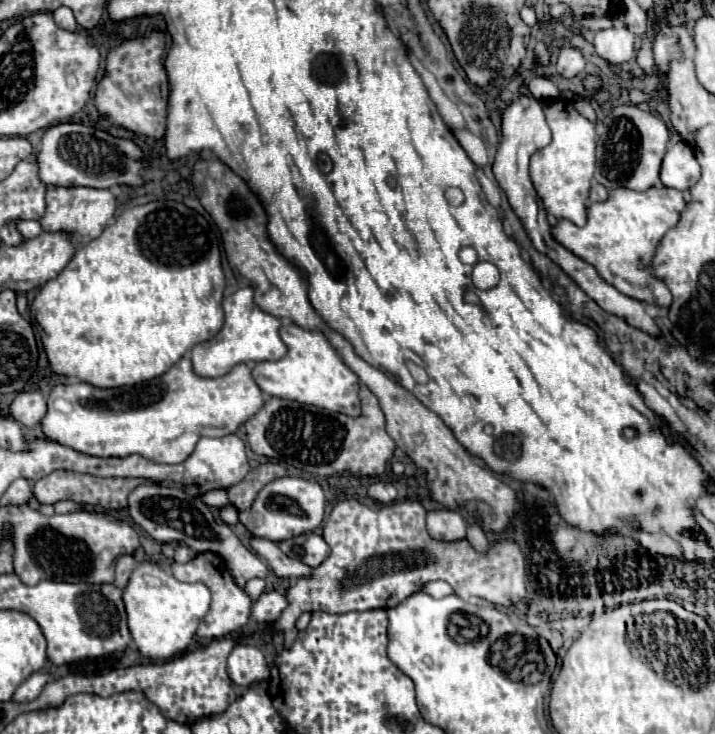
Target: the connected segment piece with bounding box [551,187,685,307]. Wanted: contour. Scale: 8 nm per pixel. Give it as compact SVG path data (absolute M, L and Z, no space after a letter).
M617 187L609 193L607 201L591 203L587 207L585 227L577 227L567 219L559 219L551 233L565 249L591 263L607 283L617 287L621 287L619 283L623 283L625 295L657 307L669 307L669 289L653 289L651 261L661 237L669 227L677 225L683 207L685 199L677 189L651 187L643 193L637 193L627 187Z

